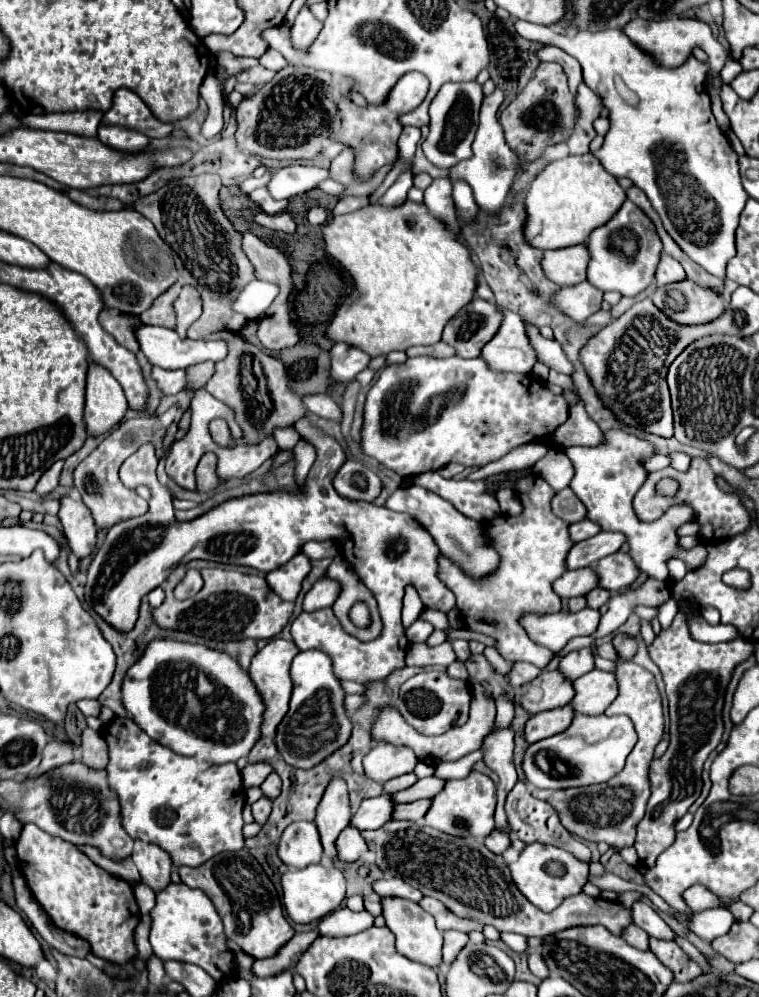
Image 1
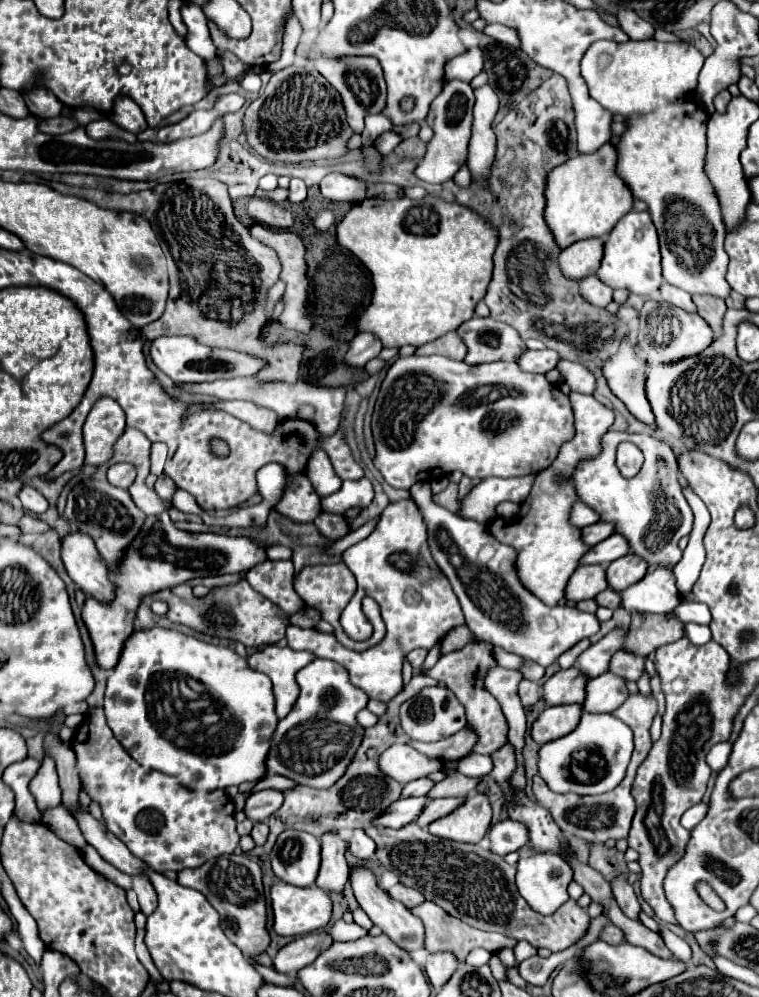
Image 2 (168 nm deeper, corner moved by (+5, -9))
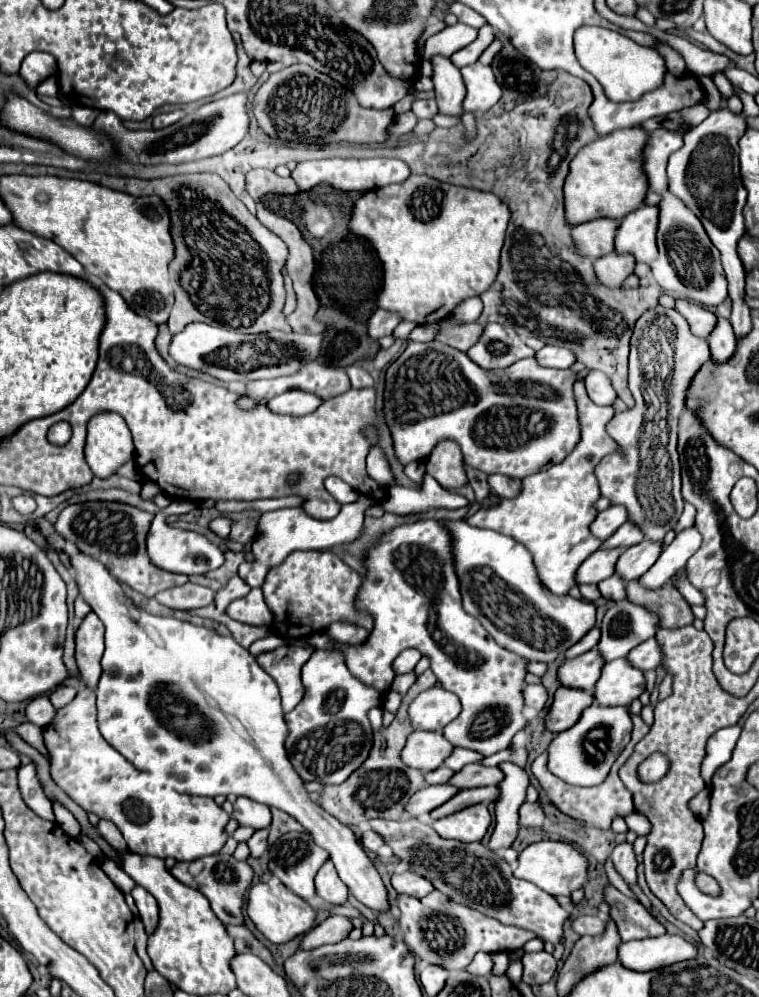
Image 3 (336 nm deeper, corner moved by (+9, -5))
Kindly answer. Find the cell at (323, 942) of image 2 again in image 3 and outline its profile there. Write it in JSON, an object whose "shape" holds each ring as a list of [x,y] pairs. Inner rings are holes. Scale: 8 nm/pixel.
{"shape":[[[331,915],[321,925],[313,927],[309,933],[303,935],[299,949],[305,951],[305,949],[317,949],[317,947],[327,945],[327,943],[337,943],[337,941],[345,939],[351,929],[353,929],[353,925],[349,923],[347,917]]]}

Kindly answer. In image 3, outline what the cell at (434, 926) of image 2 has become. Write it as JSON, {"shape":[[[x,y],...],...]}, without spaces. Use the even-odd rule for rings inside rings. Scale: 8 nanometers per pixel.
{"shape":[[[429,893],[423,899],[399,895],[399,927],[405,933],[405,943],[409,949],[423,961],[441,965],[449,971],[465,969],[477,951],[499,953],[499,951],[517,951],[521,945],[535,935],[523,929],[501,925],[499,921],[485,917],[479,911],[473,911],[465,905],[449,901],[443,893]]]}

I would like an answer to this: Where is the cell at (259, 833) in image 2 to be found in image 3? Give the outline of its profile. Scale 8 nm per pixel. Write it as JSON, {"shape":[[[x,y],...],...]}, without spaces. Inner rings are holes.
{"shape":[[[257,829],[257,831],[251,835],[251,839],[247,841],[253,857],[261,857],[263,851],[267,849],[267,835],[269,835],[267,829]]]}

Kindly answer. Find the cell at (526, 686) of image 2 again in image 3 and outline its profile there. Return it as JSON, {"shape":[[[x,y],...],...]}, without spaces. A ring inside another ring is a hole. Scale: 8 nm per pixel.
{"shape":[[[525,685],[523,689],[523,714],[528,719],[528,713],[540,712],[547,703],[547,691],[543,685]]]}

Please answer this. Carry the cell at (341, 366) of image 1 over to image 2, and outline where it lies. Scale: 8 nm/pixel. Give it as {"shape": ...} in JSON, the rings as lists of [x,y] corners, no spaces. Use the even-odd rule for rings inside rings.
{"shape":[[[357,333],[353,339],[353,345],[349,347],[349,365],[363,367],[369,359],[377,357],[381,353],[383,345],[373,333]]]}

